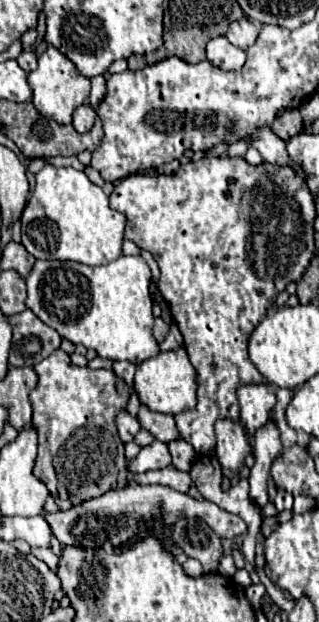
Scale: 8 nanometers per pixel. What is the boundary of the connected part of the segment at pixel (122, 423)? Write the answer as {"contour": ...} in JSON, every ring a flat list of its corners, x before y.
{"contour":[[122,409,122,413,118,413,118,417,114,417,114,423,116,423,116,429,118,429,118,435,124,443,132,441,134,435,140,431,140,425,134,417,130,417,128,411]]}

